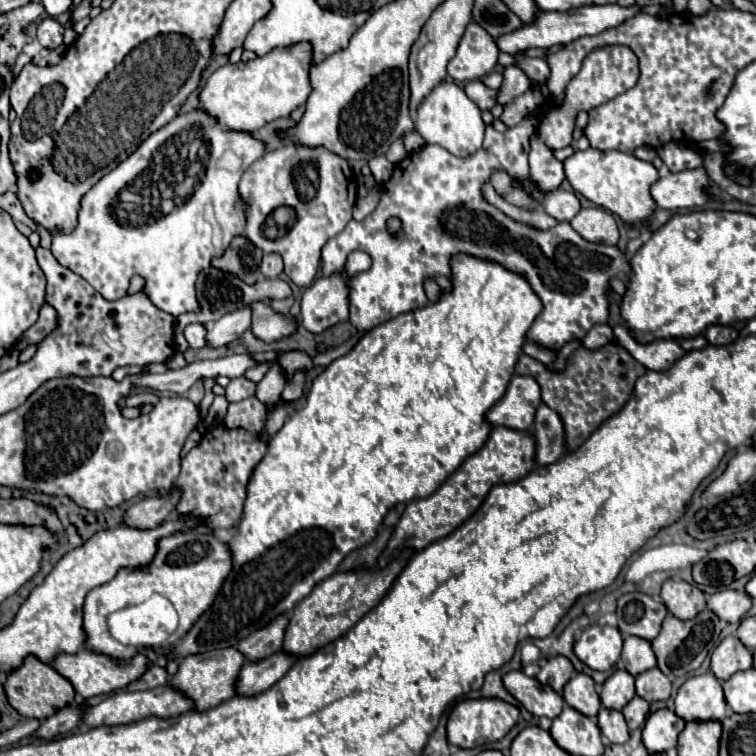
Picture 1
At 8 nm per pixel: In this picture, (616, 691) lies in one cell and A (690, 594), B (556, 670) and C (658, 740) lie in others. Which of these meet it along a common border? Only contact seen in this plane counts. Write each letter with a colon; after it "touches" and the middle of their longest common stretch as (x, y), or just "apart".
A: apart
B: apart
C: apart

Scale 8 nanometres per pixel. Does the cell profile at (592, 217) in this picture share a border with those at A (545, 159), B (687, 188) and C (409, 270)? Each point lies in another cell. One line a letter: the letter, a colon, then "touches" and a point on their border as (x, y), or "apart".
A: apart
B: apart
C: touches (588, 240)

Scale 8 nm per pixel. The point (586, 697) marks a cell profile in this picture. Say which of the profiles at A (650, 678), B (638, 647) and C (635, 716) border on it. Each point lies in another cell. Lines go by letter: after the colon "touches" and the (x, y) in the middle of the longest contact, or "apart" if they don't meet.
A: apart
B: apart
C: apart

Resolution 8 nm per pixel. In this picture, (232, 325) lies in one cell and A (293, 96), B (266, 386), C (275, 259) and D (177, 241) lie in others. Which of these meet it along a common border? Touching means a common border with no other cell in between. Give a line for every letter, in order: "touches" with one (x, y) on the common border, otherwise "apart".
A: apart
B: apart
C: apart
D: apart

